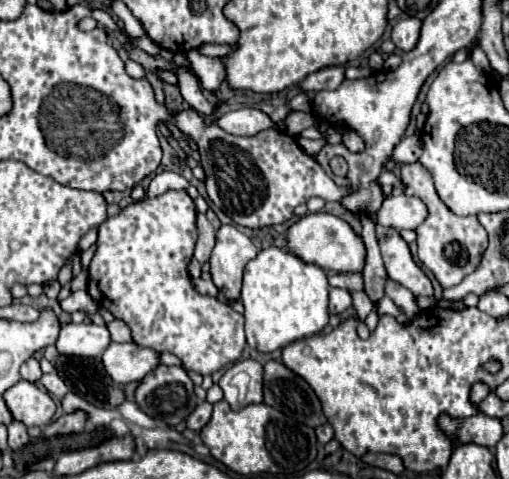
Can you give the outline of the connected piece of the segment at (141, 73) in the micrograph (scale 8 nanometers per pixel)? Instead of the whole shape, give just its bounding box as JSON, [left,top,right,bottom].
[119,47,146,79]

